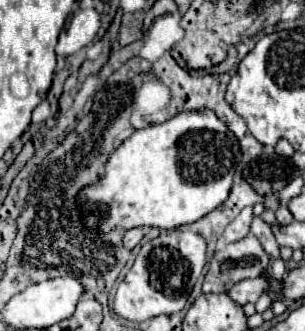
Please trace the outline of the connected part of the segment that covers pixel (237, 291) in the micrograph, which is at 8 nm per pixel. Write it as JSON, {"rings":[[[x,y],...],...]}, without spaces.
{"rings":[[[253,278],[253,280],[243,280],[237,282],[227,296],[237,302],[237,304],[247,304],[247,302],[257,302],[257,298],[267,290],[267,280],[265,278]]]}

